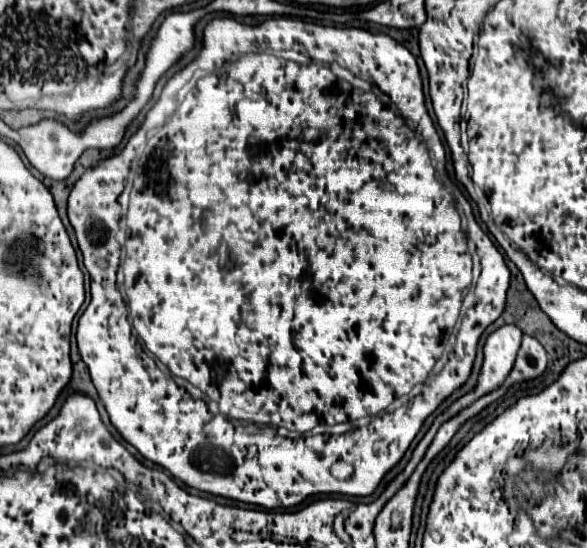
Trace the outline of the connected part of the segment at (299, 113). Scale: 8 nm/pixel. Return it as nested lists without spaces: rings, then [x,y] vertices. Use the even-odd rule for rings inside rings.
[[[279,16],[279,17],[283,17],[283,18],[271,18],[271,19],[269,19],[269,20],[265,20],[265,22],[263,22],[263,24],[257,24],[257,26],[245,26],[245,24],[239,24],[239,22],[237,22],[237,20],[233,20],[233,18],[213,18],[213,20],[211,20],[211,22],[209,22],[209,24],[207,24],[207,26],[205,26],[205,30],[203,30],[203,48],[201,48],[201,52],[199,52],[199,54],[197,54],[197,56],[195,56],[195,58],[193,58],[193,61],[192,61],[192,62],[191,62],[191,63],[190,63],[190,64],[188,64],[188,65],[187,65],[187,66],[186,66],[186,67],[185,67],[185,68],[184,68],[184,69],[182,69],[182,70],[180,70],[180,71],[179,71],[179,72],[177,72],[177,73],[176,73],[176,74],[175,74],[175,75],[174,75],[174,76],[173,76],[173,77],[171,77],[171,78],[169,78],[169,80],[168,80],[168,82],[167,82],[167,84],[166,84],[166,85],[165,85],[165,87],[164,87],[164,89],[163,89],[163,92],[162,92],[162,94],[161,94],[161,96],[160,96],[160,98],[159,98],[159,99],[158,99],[158,101],[157,101],[157,102],[156,102],[156,104],[155,104],[155,105],[154,105],[154,107],[152,107],[152,108],[151,108],[151,109],[150,109],[150,110],[149,110],[149,111],[148,111],[148,113],[147,113],[147,115],[146,115],[146,118],[145,118],[145,120],[144,120],[144,122],[143,122],[143,124],[142,124],[142,126],[141,126],[141,127],[140,127],[140,128],[139,128],[139,130],[138,130],[138,131],[137,131],[137,132],[136,132],[136,133],[135,133],[135,134],[134,134],[134,135],[133,135],[133,136],[132,136],[132,137],[131,137],[131,139],[130,139],[130,140],[129,140],[129,142],[127,142],[127,144],[125,144],[125,148],[123,148],[123,150],[121,150],[121,152],[119,152],[119,154],[115,154],[115,156],[109,156],[109,158],[103,158],[103,160],[99,160],[99,162],[97,162],[97,164],[95,164],[95,166],[91,166],[91,168],[87,168],[87,170],[85,170],[85,172],[83,172],[83,176],[81,176],[81,178],[79,178],[79,180],[77,180],[77,182],[75,182],[75,186],[73,186],[73,188],[71,188],[71,190],[73,190],[73,192],[71,192],[71,196],[69,196],[69,200],[67,200],[67,212],[71,212],[71,214],[73,214],[73,218],[87,218],[87,220],[85,220],[85,222],[83,222],[83,220],[69,220],[69,222],[71,222],[71,226],[73,226],[73,228],[75,228],[75,236],[77,236],[77,242],[79,242],[79,248],[81,248],[81,252],[83,252],[83,262],[85,262],[85,268],[87,268],[87,270],[89,270],[89,276],[91,276],[91,304],[89,304],[89,306],[87,306],[87,310],[85,310],[85,312],[83,312],[83,316],[81,316],[81,318],[79,318],[79,326],[77,326],[77,344],[79,344],[79,352],[81,352],[81,358],[83,358],[83,362],[85,362],[85,364],[87,364],[87,368],[89,368],[89,374],[91,374],[91,380],[93,380],[93,386],[95,386],[95,390],[97,390],[97,394],[99,394],[99,398],[101,398],[101,402],[103,402],[103,406],[105,406],[105,410],[107,410],[107,414],[109,414],[109,420],[111,420],[111,424],[113,424],[113,426],[115,426],[115,428],[117,428],[117,432],[121,432],[121,434],[123,434],[123,438],[125,438],[125,440],[127,440],[127,442],[129,442],[129,444],[131,444],[131,446],[133,446],[133,448],[137,448],[137,452],[139,452],[139,454],[141,454],[141,456],[143,456],[143,458],[145,458],[145,460],[149,460],[149,462],[153,462],[153,464],[159,464],[159,466],[163,466],[163,468],[165,468],[165,470],[169,470],[169,474],[171,474],[171,476],[173,476],[173,478],[177,478],[177,480],[181,480],[181,482],[183,482],[183,484],[187,484],[187,486],[189,486],[189,488],[195,488],[195,490],[199,490],[199,492],[209,492],[209,494],[213,494],[213,496],[215,496],[215,494],[217,494],[217,496],[223,496],[223,498],[229,498],[229,500],[237,500],[237,502],[247,502],[247,504],[255,504],[255,506],[261,506],[261,508],[265,508],[265,510],[275,510],[275,508],[293,508],[293,506],[297,506],[297,504],[301,504],[301,502],[303,502],[303,500],[305,500],[305,498],[307,498],[307,496],[315,496],[315,494],[343,494],[343,496],[371,496],[371,494],[373,494],[373,492],[375,492],[375,490],[377,490],[377,486],[379,486],[379,482],[381,482],[381,480],[383,480],[383,476],[385,476],[385,474],[387,474],[387,472],[389,472],[389,470],[391,470],[391,468],[393,468],[393,466],[395,466],[395,464],[397,464],[397,462],[399,462],[399,460],[401,460],[401,458],[403,458],[403,454],[405,454],[405,452],[407,452],[407,448],[409,448],[409,444],[411,444],[411,442],[413,442],[413,440],[415,440],[415,436],[417,436],[417,434],[419,434],[419,430],[421,430],[421,426],[423,426],[423,422],[425,422],[425,416],[429,416],[429,414],[431,414],[431,412],[435,412],[435,408],[437,408],[437,406],[439,406],[439,404],[441,404],[441,402],[443,402],[443,400],[445,400],[445,398],[449,398],[449,396],[451,396],[451,394],[453,394],[453,392],[455,392],[455,390],[457,390],[457,388],[461,388],[461,386],[463,386],[463,384],[465,384],[465,380],[469,380],[469,376],[471,376],[471,370],[473,370],[473,362],[475,362],[475,356],[477,356],[477,344],[479,344],[479,338],[481,338],[481,334],[483,334],[483,332],[485,332],[485,330],[487,330],[487,328],[489,328],[489,326],[491,326],[491,324],[493,324],[493,322],[495,322],[495,320],[497,320],[497,318],[499,318],[499,316],[501,316],[501,314],[503,314],[503,310],[505,310],[505,304],[507,304],[507,290],[509,290],[509,282],[511,282],[511,272],[509,272],[509,268],[507,268],[507,264],[505,264],[505,260],[503,260],[503,256],[501,256],[501,252],[499,252],[499,250],[497,250],[497,248],[495,248],[495,244],[493,244],[493,242],[491,242],[491,238],[489,238],[489,236],[487,236],[487,234],[485,234],[485,232],[483,232],[483,230],[481,230],[481,226],[479,226],[479,224],[477,224],[477,222],[475,222],[475,218],[474,218],[474,217],[473,217],[473,214],[471,214],[471,212],[472,212],[472,209],[471,209],[471,206],[470,206],[470,204],[469,204],[469,202],[468,202],[468,201],[467,201],[467,200],[466,200],[466,199],[465,199],[465,201],[464,201],[464,197],[463,197],[463,195],[462,195],[462,194],[461,194],[461,193],[460,193],[460,192],[459,192],[459,191],[453,191],[453,192],[452,192],[452,195],[451,195],[451,192],[449,192],[449,190],[447,190],[447,188],[445,188],[445,186],[443,186],[443,185],[446,185],[446,184],[447,184],[447,183],[448,183],[448,182],[447,182],[447,180],[446,180],[446,182],[444,182],[444,180],[443,180],[443,178],[447,178],[447,168],[445,168],[445,150],[443,150],[443,144],[441,144],[441,138],[439,138],[439,134],[437,134],[437,130],[436,130],[436,128],[435,128],[435,125],[434,125],[434,123],[433,123],[433,120],[432,120],[432,119],[431,119],[431,117],[430,117],[430,116],[429,116],[429,114],[428,114],[428,112],[427,112],[427,108],[426,108],[426,106],[425,106],[425,96],[423,96],[423,80],[421,80],[421,74],[419,74],[419,66],[417,66],[417,62],[415,62],[415,58],[413,58],[413,54],[411,54],[411,52],[409,52],[409,50],[407,50],[407,48],[403,48],[403,46],[401,46],[401,44],[399,44],[399,42],[395,42],[395,40],[393,40],[393,38],[391,38],[391,36],[387,36],[387,34],[385,34],[385,33],[380,33],[380,32],[375,32],[375,33],[373,33],[373,32],[371,32],[371,31],[370,31],[370,30],[369,30],[369,29],[367,29],[367,28],[356,28],[356,27],[349,27],[349,26],[343,26],[343,27],[342,27],[342,26],[338,26],[338,27],[337,27],[337,26],[323,26],[323,24],[313,24],[313,22],[305,22],[305,21],[303,21],[303,20],[302,20],[302,19],[299,19],[299,18],[294,18],[294,17],[288,17],[288,16],[286,16],[286,17],[285,17],[285,16]],[[283,52],[297,52],[297,54],[301,54],[301,56],[305,56],[305,54],[307,54],[307,56],[309,56],[309,58],[313,58],[313,60],[323,60],[323,62],[329,62],[329,64],[332,64],[332,63],[334,63],[334,62],[337,62],[337,64],[339,64],[339,66],[343,66],[343,68],[347,68],[347,70],[351,70],[351,72],[355,72],[355,74],[357,74],[357,76],[361,76],[361,78],[363,78],[363,80],[369,80],[369,82],[375,82],[375,84],[377,84],[377,86],[379,86],[379,88],[381,88],[381,92],[385,92],[385,94],[389,94],[389,98],[391,98],[391,102],[393,102],[393,104],[395,104],[395,106],[397,106],[397,108],[399,108],[399,112],[401,112],[401,114],[397,114],[397,112],[395,112],[395,110],[391,110],[391,108],[387,108],[387,106],[385,106],[385,102],[383,102],[383,100],[381,100],[381,98],[379,98],[379,96],[375,96],[375,94],[373,94],[373,92],[361,92],[361,90],[359,90],[359,88],[353,88],[353,86],[351,86],[351,84],[349,84],[349,82],[345,82],[345,80],[339,80],[339,78],[337,78],[337,76],[335,76],[335,74],[333,74],[333,72],[331,72],[331,68],[329,68],[329,66],[319,66],[319,64],[315,64],[315,62],[311,62],[311,64],[299,64],[299,62],[295,62],[295,60],[285,60],[285,58],[283,58],[283,56],[281,56],[281,54],[283,54]],[[195,70],[203,70],[203,72],[209,72],[209,74],[205,74],[205,76],[203,76],[203,78],[199,78],[199,80],[197,80],[197,84],[195,84],[195,88],[193,88],[193,90],[191,90],[191,92],[187,92],[187,96],[185,96],[185,100],[183,100],[183,102],[181,102],[181,100],[179,100],[179,98],[178,98],[178,97],[177,97],[177,95],[178,95],[178,94],[179,94],[179,93],[181,93],[181,92],[182,92],[182,90],[183,90],[183,89],[184,89],[184,87],[187,87],[187,86],[189,86],[189,85],[190,85],[190,84],[192,84],[192,83],[195,83],[195,82],[194,82],[194,81],[195,81],[195,80],[196,80],[196,72],[195,72]],[[415,128],[421,128],[421,136],[420,136],[420,134],[418,134],[418,132],[417,132],[417,131],[416,131],[416,129],[415,129]],[[124,194],[126,194],[126,196],[127,196],[127,197],[125,197],[125,199],[126,199],[126,198],[127,198],[127,201],[129,201],[129,203],[128,203],[128,206],[129,206],[129,208],[128,208],[128,206],[127,206],[127,208],[126,208],[126,207],[123,207],[123,209],[122,209],[122,217],[121,217],[121,208],[119,208],[119,205],[120,205],[120,202],[121,202],[121,200],[120,200],[120,197],[122,197],[122,198],[123,198],[123,196],[124,196]],[[117,224],[119,224],[119,227],[120,227],[120,231],[119,231],[119,232],[118,232],[118,234],[117,234],[117,235],[116,235],[116,239],[117,239],[117,242],[118,242],[118,243],[119,243],[119,244],[120,244],[120,246],[121,246],[121,248],[120,248],[120,250],[121,250],[121,257],[120,257],[120,260],[121,260],[121,261],[120,261],[120,265],[119,265],[119,248],[117,248],[117,244],[115,244],[115,230],[117,230]],[[459,310],[461,310],[461,315],[460,315],[460,316],[461,316],[461,319],[463,319],[463,317],[466,317],[466,315],[467,315],[467,311],[468,311],[468,310],[469,310],[469,316],[467,316],[467,320],[463,320],[463,324],[461,324],[461,330],[459,330],[459,336],[457,336],[457,344],[455,344],[455,348],[453,348],[453,354],[451,354],[451,358],[449,358],[449,362],[447,362],[447,364],[445,364],[445,368],[443,368],[443,372],[439,372],[439,374],[435,374],[435,376],[431,376],[431,378],[429,378],[429,374],[431,374],[431,372],[433,372],[433,366],[435,366],[435,364],[437,364],[437,362],[439,362],[439,360],[441,360],[441,356],[443,356],[443,352],[445,352],[445,334],[447,334],[447,332],[451,332],[451,330],[453,330],[453,326],[455,326],[455,322],[457,322],[457,318],[459,318]],[[174,377],[178,377],[178,378],[181,378],[181,379],[183,379],[183,380],[186,380],[186,381],[187,381],[187,382],[189,382],[189,383],[191,383],[191,384],[193,384],[193,386],[197,386],[197,388],[199,388],[199,390],[201,390],[201,392],[203,392],[203,394],[207,394],[207,396],[209,396],[209,398],[211,398],[211,400],[217,400],[217,404],[219,404],[219,412],[221,412],[221,414],[223,414],[223,416],[221,416],[221,414],[211,414],[211,412],[209,412],[209,410],[207,410],[207,406],[205,406],[205,402],[201,402],[201,400],[193,400],[193,398],[191,398],[191,396],[189,396],[189,394],[187,394],[187,392],[185,392],[185,390],[183,390],[183,388],[179,388],[179,386],[177,386],[177,384],[175,384],[175,382],[173,382],[173,378],[174,378]],[[417,384],[423,384],[423,392],[421,392],[421,389],[419,389],[419,388],[413,388],[413,386],[417,386]],[[391,402],[393,402],[393,412],[385,412],[385,408],[387,408],[387,406],[389,406],[389,404],[391,404]],[[365,416],[371,416],[371,424],[369,424],[369,426],[363,426],[363,428],[357,428],[357,430],[353,430],[353,432],[349,432],[349,434],[339,434],[339,436],[335,436],[335,434],[333,434],[333,436],[323,436],[323,434],[317,434],[317,436],[309,436],[309,438],[297,438],[297,440],[289,440],[289,438],[283,438],[283,436],[279,436],[279,434],[277,434],[277,430],[273,430],[273,428],[279,428],[279,426],[283,426],[283,428],[289,428],[289,430],[293,430],[293,432],[299,432],[299,434],[305,434],[305,432],[309,432],[309,430],[313,430],[313,428],[315,428],[315,426],[317,426],[317,424],[327,424],[327,426],[335,426],[335,424],[343,424],[343,422],[347,422],[347,420],[351,420],[351,422],[353,422],[353,420],[357,420],[357,418],[363,418],[363,417],[365,417]],[[227,418],[229,418],[229,420],[245,420],[245,422],[257,422],[257,424],[265,424],[265,426],[235,426],[235,424],[233,424],[233,422],[229,422],[229,420],[227,420]],[[337,460],[343,460],[343,462],[347,462],[347,464],[351,464],[351,466],[353,466],[353,476],[351,476],[351,478],[349,478],[349,480],[337,480],[337,478],[335,478],[335,476],[333,476],[333,474],[331,474],[331,466],[333,466],[333,464],[335,464],[335,462],[337,462]]]

